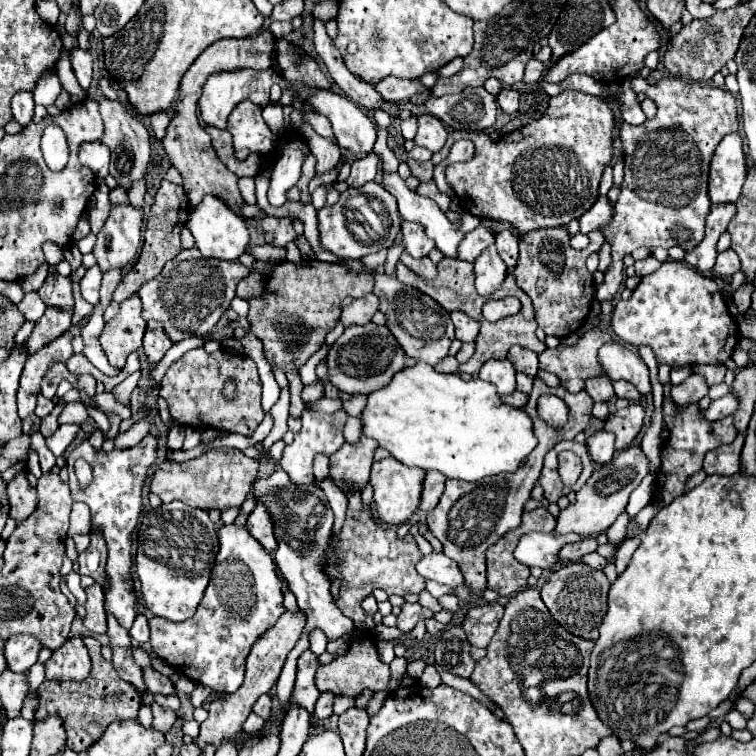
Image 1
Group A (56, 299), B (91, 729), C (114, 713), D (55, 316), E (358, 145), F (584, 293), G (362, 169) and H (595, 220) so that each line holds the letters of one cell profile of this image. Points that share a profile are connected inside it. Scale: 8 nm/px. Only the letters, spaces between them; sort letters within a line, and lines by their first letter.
A
B C
D
E
F
G
H

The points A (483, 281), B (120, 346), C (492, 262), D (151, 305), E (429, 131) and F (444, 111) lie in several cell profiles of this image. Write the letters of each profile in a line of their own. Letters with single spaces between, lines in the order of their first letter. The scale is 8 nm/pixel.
A C
B
D
E
F

